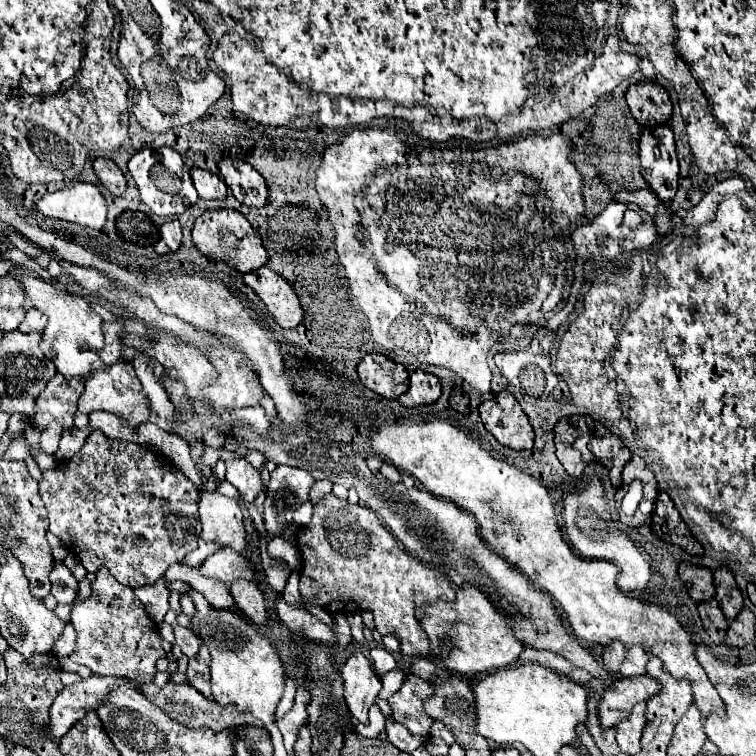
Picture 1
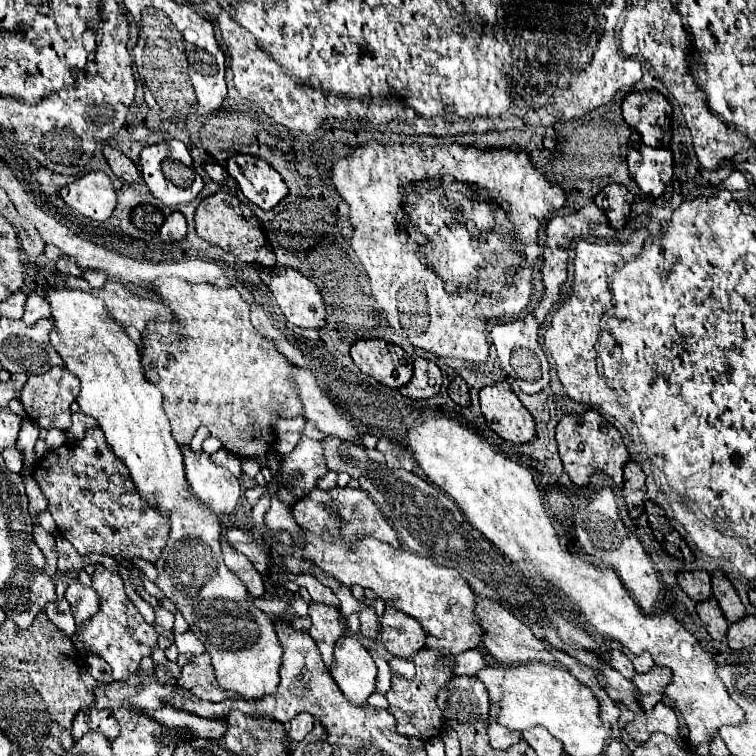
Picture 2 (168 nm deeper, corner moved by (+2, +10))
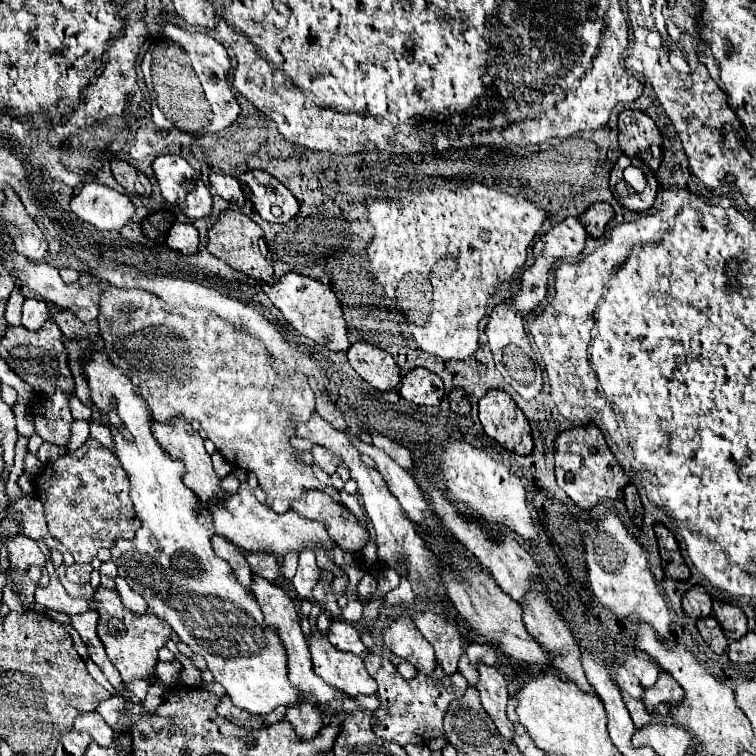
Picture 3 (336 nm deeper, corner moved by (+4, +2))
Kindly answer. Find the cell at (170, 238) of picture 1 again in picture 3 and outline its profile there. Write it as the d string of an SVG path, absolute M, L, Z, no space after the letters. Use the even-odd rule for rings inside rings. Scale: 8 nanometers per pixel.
M174 224L168 232L166 244L182 254L198 252L198 230L192 224Z

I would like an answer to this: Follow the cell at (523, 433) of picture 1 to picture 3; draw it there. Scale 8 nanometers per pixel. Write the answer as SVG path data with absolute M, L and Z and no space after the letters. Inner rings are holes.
M488 390L480 400L480 422L484 432L514 454L530 454L532 432L526 416L504 390Z

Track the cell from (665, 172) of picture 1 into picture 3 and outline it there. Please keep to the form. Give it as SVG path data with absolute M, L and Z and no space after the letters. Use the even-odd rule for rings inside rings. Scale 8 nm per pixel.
M626 157L624 159L626 159L626 164L636 166L644 172L647 186L641 192L636 192L631 189L629 195L626 196L626 198L622 198L622 204L624 204L626 208L630 208L630 210L646 210L646 208L650 208L650 206L656 202L656 188L658 188L656 176L654 176L654 172L639 158Z

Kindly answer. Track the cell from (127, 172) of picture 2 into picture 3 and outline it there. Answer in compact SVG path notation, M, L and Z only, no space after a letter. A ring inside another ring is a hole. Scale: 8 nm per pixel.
M112 158L112 160L110 160L110 166L112 166L112 174L114 174L116 182L118 182L128 194L144 196L144 198L150 196L152 184L150 184L150 180L146 178L146 174L142 174L140 170L136 170L134 166L130 166L128 162L118 160L118 158Z

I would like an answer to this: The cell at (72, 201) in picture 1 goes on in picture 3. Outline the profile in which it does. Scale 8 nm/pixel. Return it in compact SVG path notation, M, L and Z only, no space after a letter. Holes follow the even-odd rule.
M90 182L70 200L70 210L98 230L118 230L132 218L134 204L126 194Z

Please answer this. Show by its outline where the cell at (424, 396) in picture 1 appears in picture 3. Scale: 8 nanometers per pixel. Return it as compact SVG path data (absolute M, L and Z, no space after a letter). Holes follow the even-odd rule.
M414 368L402 378L400 394L404 400L414 404L436 406L444 396L444 384L434 372L426 368Z

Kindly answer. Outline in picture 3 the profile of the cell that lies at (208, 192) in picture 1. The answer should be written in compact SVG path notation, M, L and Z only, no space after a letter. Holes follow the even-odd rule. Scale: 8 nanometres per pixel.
M210 174L210 186L224 200L236 202L236 206L244 204L244 194L242 194L242 188L236 178L224 176L224 174Z

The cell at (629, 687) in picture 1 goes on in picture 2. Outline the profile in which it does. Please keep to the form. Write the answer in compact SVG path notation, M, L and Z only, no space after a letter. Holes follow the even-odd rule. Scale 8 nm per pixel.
M654 666L650 672L636 674L632 678L632 682L640 690L640 704L646 712L650 712L660 702L664 688L670 684L670 680L672 680L670 668L662 668L662 666Z

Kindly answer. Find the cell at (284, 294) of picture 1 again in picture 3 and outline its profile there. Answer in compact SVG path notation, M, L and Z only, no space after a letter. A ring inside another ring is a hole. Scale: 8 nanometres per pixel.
M290 272L284 274L278 282L270 284L266 288L266 296L282 312L288 324L296 328L300 334L304 334L306 338L314 340L316 344L328 346L330 350L348 350L350 342L348 342L346 322L342 318L342 304L326 284Z

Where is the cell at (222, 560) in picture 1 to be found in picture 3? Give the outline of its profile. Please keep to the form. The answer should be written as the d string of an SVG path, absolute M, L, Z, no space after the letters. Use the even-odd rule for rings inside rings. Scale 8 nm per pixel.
M250 552L250 554L246 554L246 560L248 560L248 564L250 564L250 568L256 576L260 576L264 580L270 580L270 582L276 578L278 568L280 568L276 556L264 556L260 552L256 552L256 554Z

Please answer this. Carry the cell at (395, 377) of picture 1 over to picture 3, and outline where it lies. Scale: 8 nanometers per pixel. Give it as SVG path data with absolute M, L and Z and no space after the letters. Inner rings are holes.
M354 342L348 348L350 366L376 390L388 392L400 384L400 368L392 354L368 342Z

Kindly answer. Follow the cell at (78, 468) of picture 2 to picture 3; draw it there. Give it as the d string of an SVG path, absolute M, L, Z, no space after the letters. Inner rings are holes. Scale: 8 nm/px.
M86 440L84 446L80 446L76 452L66 452L58 460L44 464L42 472L34 480L34 486L38 500L44 504L44 518L50 534L70 550L78 564L92 562L100 548L112 548L118 538L134 538L141 527L141 521L129 497L128 476L124 476L124 470L120 468L116 456L96 440Z

